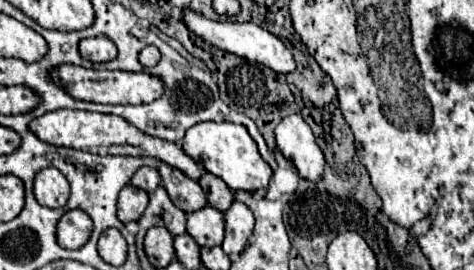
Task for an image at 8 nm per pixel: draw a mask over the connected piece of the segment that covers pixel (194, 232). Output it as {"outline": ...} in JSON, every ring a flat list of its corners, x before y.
{"outline":[[204,207,200,211,188,213,186,229,188,229,188,235,192,235,200,247,222,245,224,215,214,207]]}

